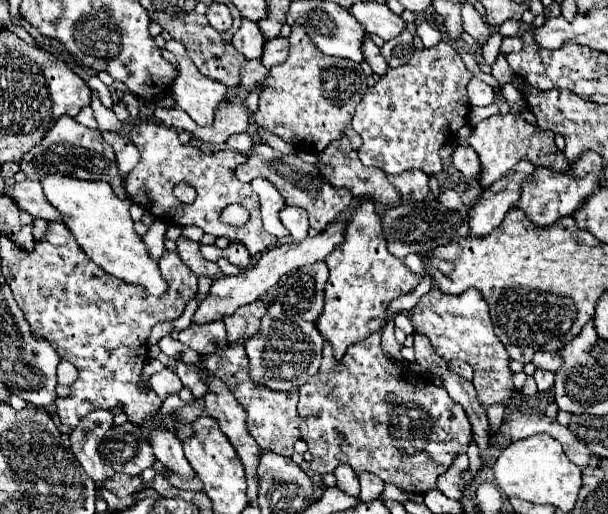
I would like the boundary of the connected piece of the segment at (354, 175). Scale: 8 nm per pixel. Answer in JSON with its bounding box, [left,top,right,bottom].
[316,139,400,205]

